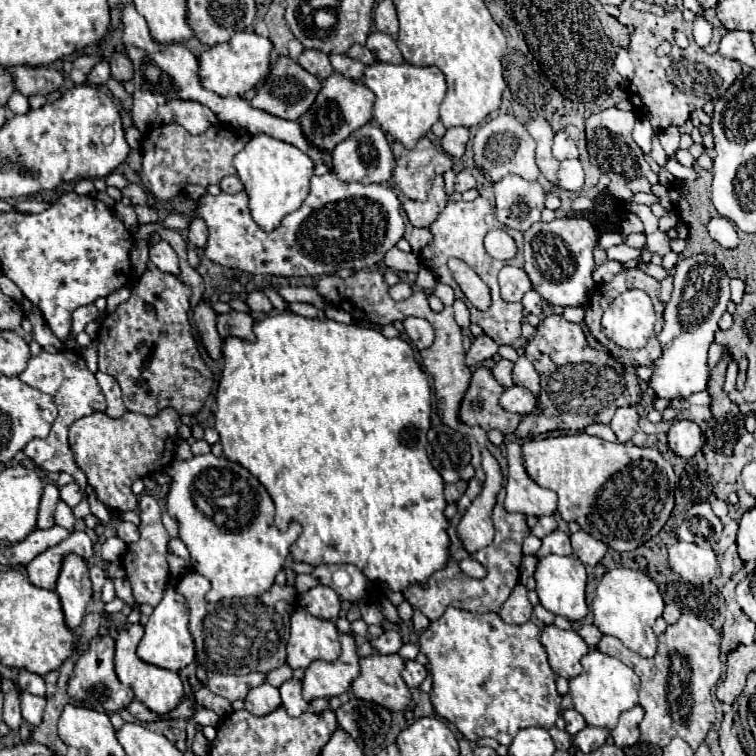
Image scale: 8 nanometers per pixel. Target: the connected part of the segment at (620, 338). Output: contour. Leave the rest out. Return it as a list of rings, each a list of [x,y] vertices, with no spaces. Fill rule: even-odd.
[[[628,289],[602,315],[602,331],[622,349],[642,349],[654,333],[656,315],[644,291]]]

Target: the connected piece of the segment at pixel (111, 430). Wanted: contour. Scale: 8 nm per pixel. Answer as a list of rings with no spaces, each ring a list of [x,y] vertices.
[[[168,407],[156,417],[144,417],[138,413],[126,411],[124,417],[120,419],[110,419],[106,413],[92,413],[88,417],[78,419],[72,423],[70,433],[68,433],[68,443],[74,453],[76,465],[86,473],[88,483],[94,487],[98,499],[108,507],[108,509],[120,509],[120,511],[134,511],[136,509],[136,495],[132,493],[132,483],[140,477],[150,475],[152,471],[164,469],[174,459],[174,447],[176,447],[176,435],[180,427],[180,415]]]

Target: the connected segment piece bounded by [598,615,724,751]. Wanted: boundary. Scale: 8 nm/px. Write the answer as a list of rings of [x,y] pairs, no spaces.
[[[682,615],[674,625],[668,625],[664,637],[658,641],[658,653],[652,659],[644,659],[638,653],[632,653],[616,637],[602,637],[598,649],[632,667],[642,681],[642,741],[666,747],[672,737],[682,737],[694,751],[704,743],[712,723],[716,721],[712,687],[718,683],[724,667],[720,661],[720,639],[720,633],[708,621],[700,621],[696,615]]]

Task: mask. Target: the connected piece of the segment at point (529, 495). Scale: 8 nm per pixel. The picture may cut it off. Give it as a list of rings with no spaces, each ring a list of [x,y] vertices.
[[[506,443],[508,459],[508,483],[506,483],[506,501],[504,507],[510,513],[522,513],[526,517],[542,517],[556,513],[556,493],[536,485],[522,463],[520,443]]]

